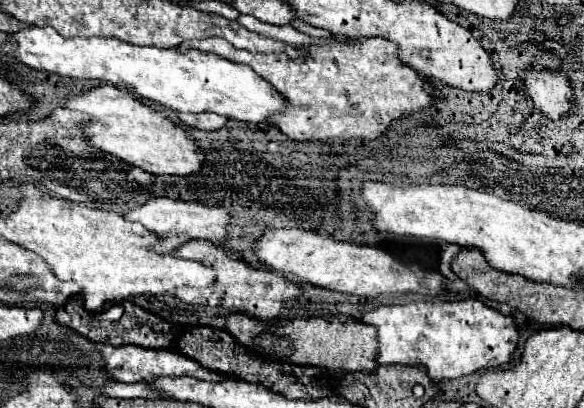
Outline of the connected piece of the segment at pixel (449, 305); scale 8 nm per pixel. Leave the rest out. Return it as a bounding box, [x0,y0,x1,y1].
[361,299,517,381]

